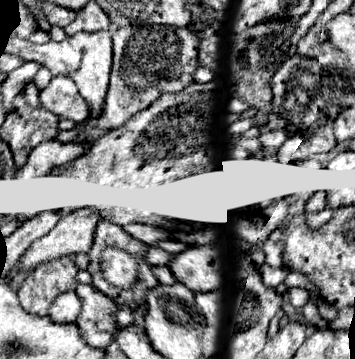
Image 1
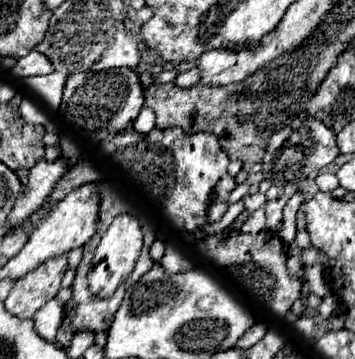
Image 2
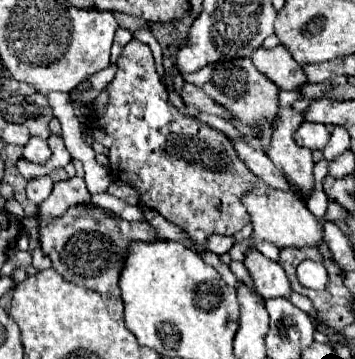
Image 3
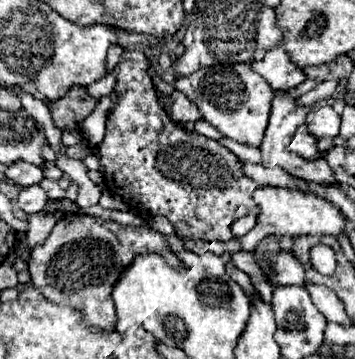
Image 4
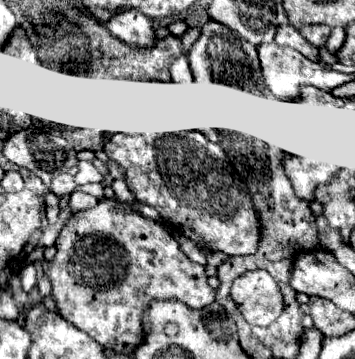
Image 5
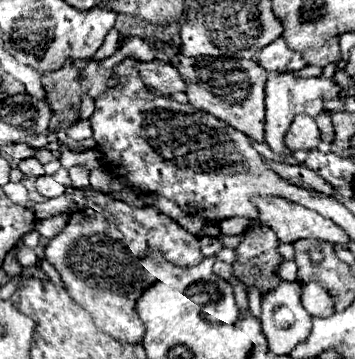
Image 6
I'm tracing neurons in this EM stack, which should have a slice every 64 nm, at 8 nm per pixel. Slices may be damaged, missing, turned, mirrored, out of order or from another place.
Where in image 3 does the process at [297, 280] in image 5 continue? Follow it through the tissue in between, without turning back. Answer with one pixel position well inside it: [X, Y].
[278, 217]

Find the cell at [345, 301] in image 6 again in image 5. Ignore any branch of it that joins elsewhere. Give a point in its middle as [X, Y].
[331, 321]

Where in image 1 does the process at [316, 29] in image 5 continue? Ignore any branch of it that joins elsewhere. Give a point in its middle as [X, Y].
[58, 15]

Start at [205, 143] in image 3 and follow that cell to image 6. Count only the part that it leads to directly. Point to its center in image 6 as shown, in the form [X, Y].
[213, 166]

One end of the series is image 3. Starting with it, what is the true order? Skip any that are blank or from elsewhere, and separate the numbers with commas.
3, 4, 6, 1, 2, 5

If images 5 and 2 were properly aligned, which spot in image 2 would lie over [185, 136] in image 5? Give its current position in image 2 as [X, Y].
[140, 141]

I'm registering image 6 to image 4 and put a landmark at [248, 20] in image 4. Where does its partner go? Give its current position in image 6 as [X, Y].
[247, 16]

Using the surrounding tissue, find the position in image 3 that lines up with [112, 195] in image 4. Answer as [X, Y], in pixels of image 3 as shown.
[117, 183]

